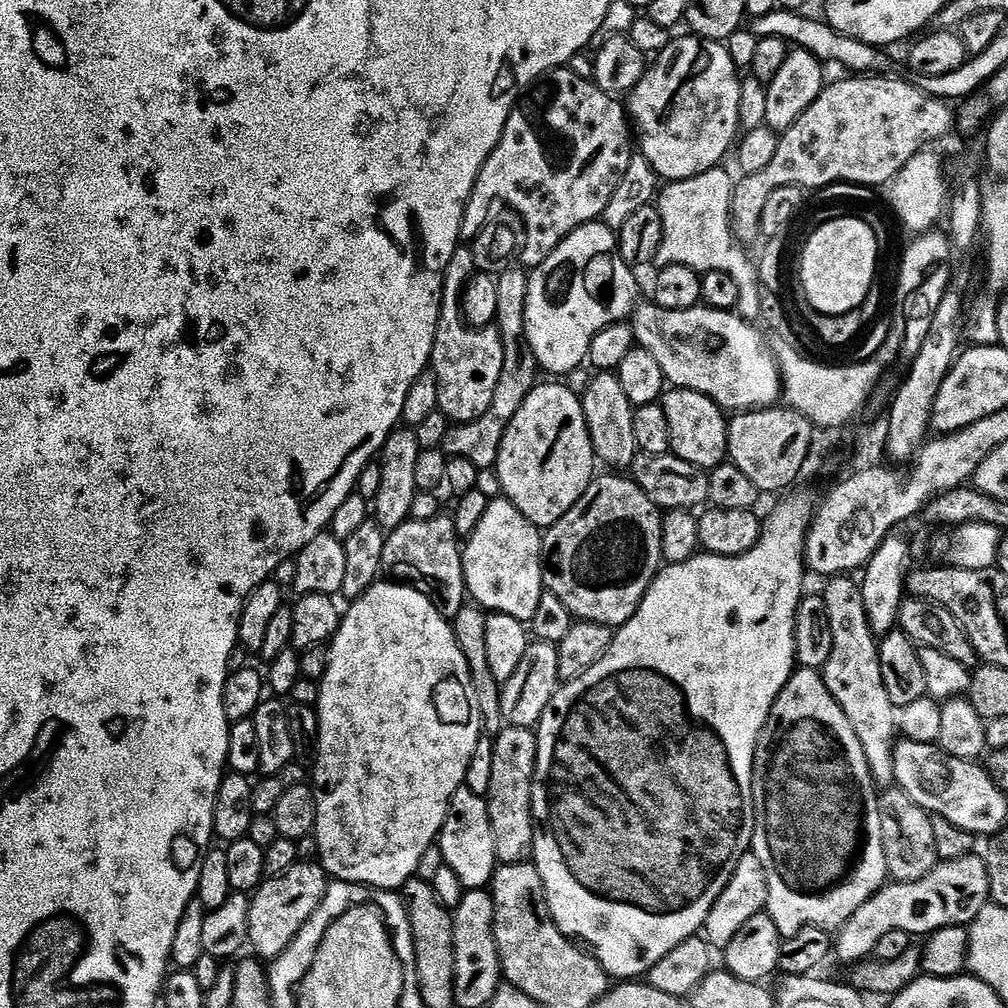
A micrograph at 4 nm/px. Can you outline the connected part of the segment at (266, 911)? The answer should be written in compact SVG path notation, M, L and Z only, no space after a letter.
M298 862L286 870L286 874L265 879L251 897L247 943L261 961L271 962L279 958L326 897L330 877L323 864L304 863Z

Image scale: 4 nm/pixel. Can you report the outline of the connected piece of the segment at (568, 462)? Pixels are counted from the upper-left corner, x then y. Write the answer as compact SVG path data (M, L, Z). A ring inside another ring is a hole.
M536 394L529 399L527 404L520 407L520 415L516 417L514 423L508 427L506 434L502 438L502 446L500 447L500 453L496 459L496 466L494 469L494 475L500 479L500 488L506 499L509 500L513 506L524 515L528 521L541 530L547 530L552 527L553 524L557 524L566 513L568 513L572 507L578 502L578 498L582 498L582 494L588 487L591 486L594 479L594 473L598 468L598 461L596 459L596 451L592 449L592 439L588 433L588 427L586 426L586 418L584 417L584 405L583 403L576 402L576 404L555 404L548 396L540 396Z

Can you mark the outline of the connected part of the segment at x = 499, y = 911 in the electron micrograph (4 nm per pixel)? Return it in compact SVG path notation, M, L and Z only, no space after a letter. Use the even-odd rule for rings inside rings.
M535 863L500 864L495 874L492 875L490 891L494 902L494 922L496 923L500 970L503 979L511 987L534 998L534 1002L541 1004L544 1000L544 986L602 986L604 967L601 966L599 960L595 955L585 951L583 947L573 943L552 920L548 903L544 897L544 883Z

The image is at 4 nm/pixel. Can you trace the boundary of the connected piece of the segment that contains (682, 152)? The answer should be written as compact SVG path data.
M684 34L681 40L680 37L673 39L668 48L651 61L642 82L627 97L626 108L631 123L635 125L639 151L650 162L650 166L654 166L661 181L673 182L702 175L717 167L720 159L728 151L729 155L737 143L741 131L740 80L736 77L736 64L724 48L727 47L721 41L701 40L691 34Z

